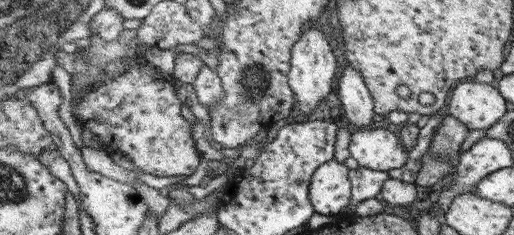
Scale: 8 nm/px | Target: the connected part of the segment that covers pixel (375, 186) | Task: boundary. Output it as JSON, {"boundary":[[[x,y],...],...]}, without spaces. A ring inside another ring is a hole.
{"boundary":[[[361,166],[358,169],[351,170],[351,175],[354,184],[354,193],[352,204],[343,212],[344,216],[346,213],[353,214],[355,205],[377,198],[379,194],[382,194],[385,183],[390,179],[387,172]]]}

